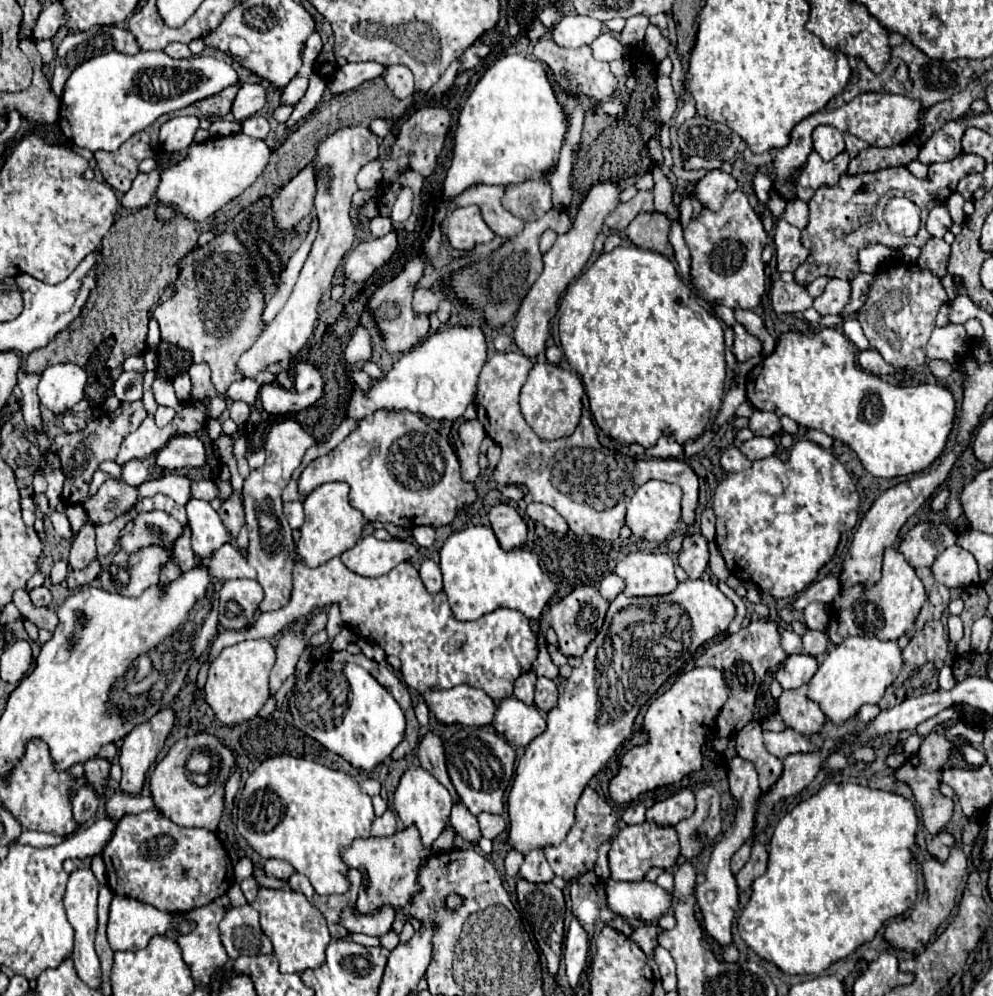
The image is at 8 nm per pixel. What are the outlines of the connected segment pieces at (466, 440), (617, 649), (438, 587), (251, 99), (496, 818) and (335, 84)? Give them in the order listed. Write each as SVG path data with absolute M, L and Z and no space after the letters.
M478 419L466 421L460 427L460 439L456 443L456 453L460 459L460 473L464 481L476 481L480 469L478 469L478 455L480 455L480 443L486 437L484 427Z
M684 581L676 591L660 597L626 597L618 595L606 613L604 627L582 655L580 667L572 669L566 681L564 695L558 705L548 713L548 727L542 735L530 741L526 753L518 761L516 775L508 793L508 839L510 849L528 855L532 849L544 849L548 845L560 845L574 823L576 803L588 785L588 781L602 769L602 765L614 755L618 745L632 733L632 723L640 707L682 669L686 659L708 639L726 631L736 615L734 603L712 581Z
M426 559L420 567L420 577L424 581L424 587L428 589L428 593L440 593L442 591L442 573L438 563L434 563L432 559Z
M242 83L232 105L232 115L236 121L244 121L262 109L266 103L266 89L260 83Z
M480 813L478 815L478 823L480 823L480 831L484 837L494 839L496 835L500 835L506 829L506 821L502 815L492 815L492 813Z
M366 61L366 63L346 63L340 67L335 75L330 78L329 82L330 91L334 95L338 93L344 93L344 91L350 91L350 89L356 89L358 85L362 85L364 81L370 81L370 79L376 79L384 73L384 65L376 63L376 61Z

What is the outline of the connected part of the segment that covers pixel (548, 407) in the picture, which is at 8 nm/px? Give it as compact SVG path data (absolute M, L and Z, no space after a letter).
M548 361L536 363L530 369L530 377L524 383L522 393L520 393L522 415L542 441L554 441L560 437L568 437L574 433L574 429L580 421L582 395L584 395L584 387L582 387L580 377L574 371L562 369Z

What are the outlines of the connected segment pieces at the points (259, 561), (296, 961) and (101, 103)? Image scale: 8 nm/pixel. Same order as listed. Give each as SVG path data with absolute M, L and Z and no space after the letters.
M290 419L275 425L267 434L265 451L266 463L260 469L254 469L250 477L244 481L244 509L246 509L246 525L250 531L248 549L242 551L236 545L222 545L212 553L212 561L208 561L208 569L212 569L212 577L236 579L236 577L254 577L264 589L264 601L258 607L258 613L276 611L288 605L292 593L292 567L294 567L294 541L292 529L282 515L282 491L288 485L292 473L300 467L304 453L308 447L316 445L316 439L302 429L300 423Z
M262 887L254 901L254 909L260 913L262 931L274 945L274 955L280 963L280 973L302 973L324 963L326 957L324 951L330 943L330 933L324 915L314 905L310 905L302 893L292 891L288 887L284 889Z
M116 51L92 57L78 65L66 81L64 93L60 97L60 129L62 133L78 147L90 149L92 153L98 149L116 151L124 141L128 141L134 133L152 125L160 115L168 111L182 109L190 103L196 103L204 97L216 95L222 89L236 85L238 73L234 67L222 59L196 55L190 59L172 59L164 51L140 51L136 55L122 55Z

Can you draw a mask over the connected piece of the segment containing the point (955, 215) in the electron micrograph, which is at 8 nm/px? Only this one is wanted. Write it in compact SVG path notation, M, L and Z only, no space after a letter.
M952 193L952 197L946 201L946 207L948 207L948 213L950 213L950 217L952 217L952 221L954 223L962 223L964 221L964 197L960 195L960 193Z

